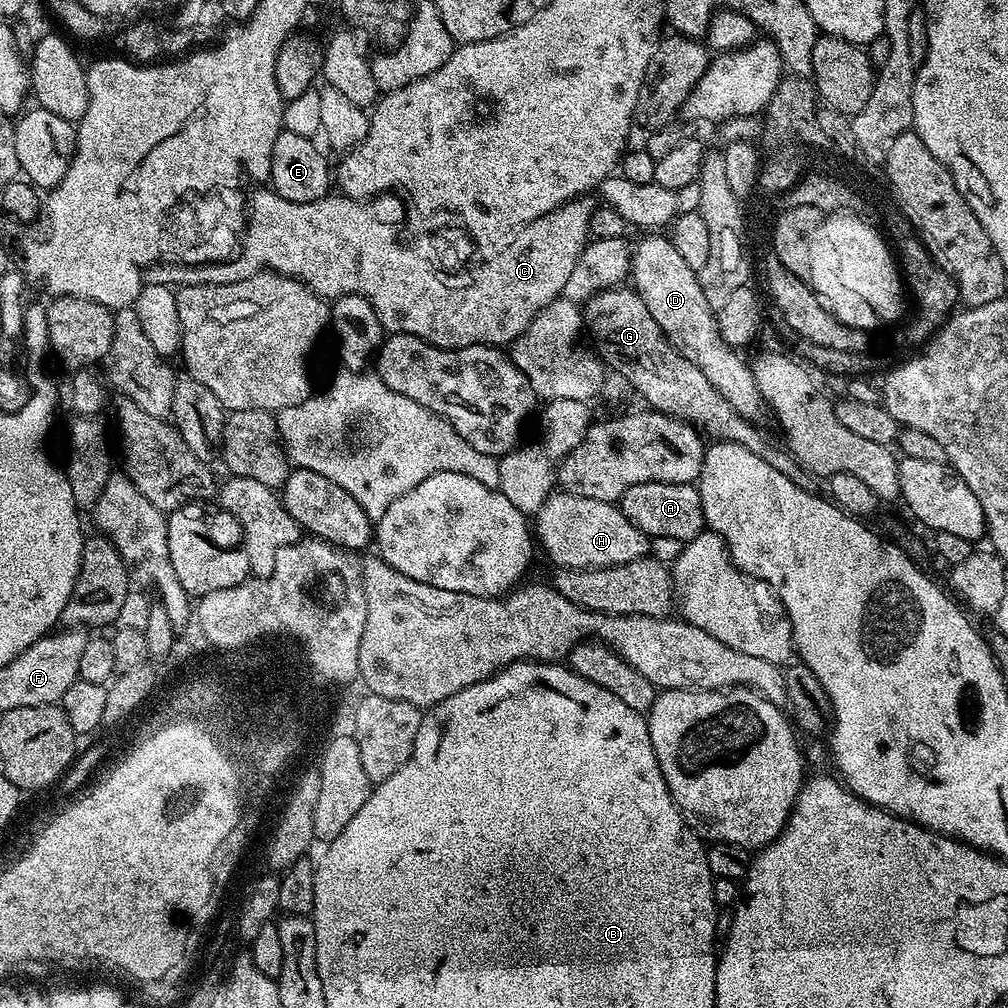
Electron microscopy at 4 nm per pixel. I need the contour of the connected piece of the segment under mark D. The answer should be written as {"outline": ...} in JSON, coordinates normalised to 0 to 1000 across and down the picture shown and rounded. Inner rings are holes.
{"outline":[[[639,232],[626,247],[625,282],[629,289],[641,300],[641,308],[645,308],[645,315],[653,319],[659,328],[663,340],[677,351],[704,378],[704,383],[736,411],[736,415],[750,419],[754,412],[759,412],[760,405],[754,395],[754,388],[746,370],[746,361],[738,358],[733,348],[723,345],[712,327],[710,310],[700,300],[696,292],[694,275],[679,257],[669,248],[666,237],[659,232]]]}

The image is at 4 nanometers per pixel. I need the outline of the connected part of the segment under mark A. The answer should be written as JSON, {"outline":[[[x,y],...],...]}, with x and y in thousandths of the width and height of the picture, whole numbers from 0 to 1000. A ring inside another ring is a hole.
{"outline":[[[633,478],[633,482],[625,482],[615,491],[613,503],[626,520],[645,534],[673,534],[682,538],[700,524],[694,485],[689,479]]]}

